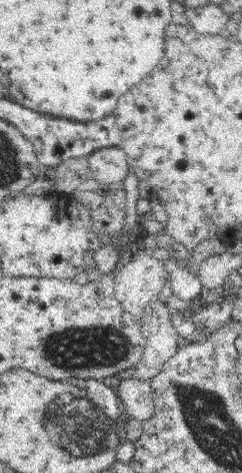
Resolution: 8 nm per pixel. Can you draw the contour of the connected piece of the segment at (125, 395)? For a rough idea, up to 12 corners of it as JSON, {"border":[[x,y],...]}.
{"border":[[133,377],[115,382],[121,406],[143,422],[153,415],[152,387]]}

